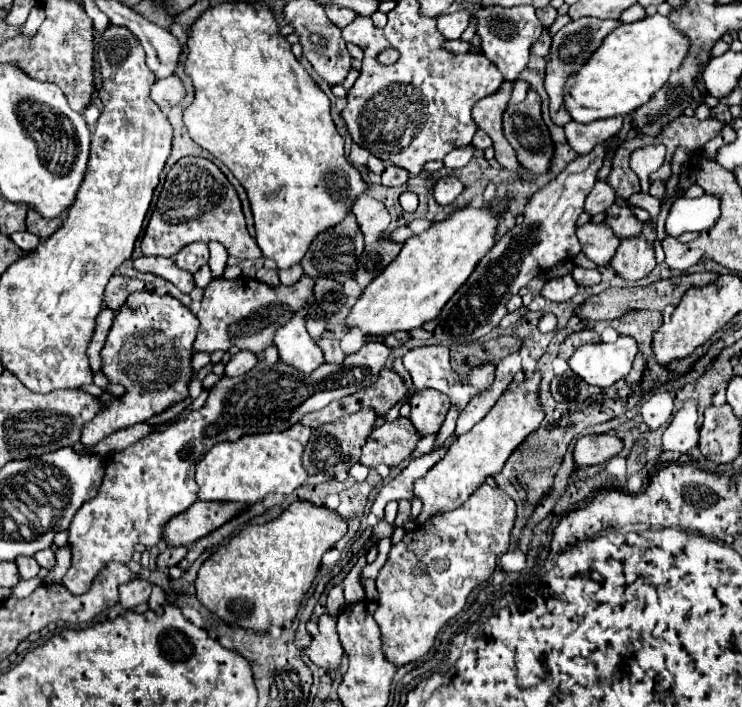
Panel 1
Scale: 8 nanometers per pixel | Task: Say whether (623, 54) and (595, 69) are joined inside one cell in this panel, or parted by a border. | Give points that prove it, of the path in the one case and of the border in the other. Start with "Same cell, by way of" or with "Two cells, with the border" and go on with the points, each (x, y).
Same cell, by way of (610, 66)

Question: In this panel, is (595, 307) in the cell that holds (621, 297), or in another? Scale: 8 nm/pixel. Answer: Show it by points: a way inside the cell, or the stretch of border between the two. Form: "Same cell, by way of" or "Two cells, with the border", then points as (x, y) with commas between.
Same cell, by way of (608, 307)

